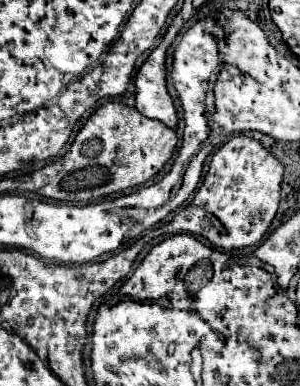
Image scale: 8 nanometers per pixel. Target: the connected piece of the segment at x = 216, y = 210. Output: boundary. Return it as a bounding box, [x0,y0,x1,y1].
[161,135,283,249]

